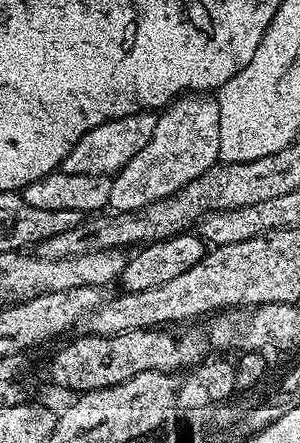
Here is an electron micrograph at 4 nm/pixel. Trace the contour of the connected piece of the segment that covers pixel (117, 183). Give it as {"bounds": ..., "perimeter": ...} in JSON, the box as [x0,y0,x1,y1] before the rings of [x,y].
{"bounds":[107,93,220,213],"perimeter":[[[189,93],[164,106],[150,141],[112,177],[107,208],[114,213],[129,213],[158,199],[174,195],[186,183],[198,179],[202,171],[220,161],[218,147],[219,100],[215,96]]]}

